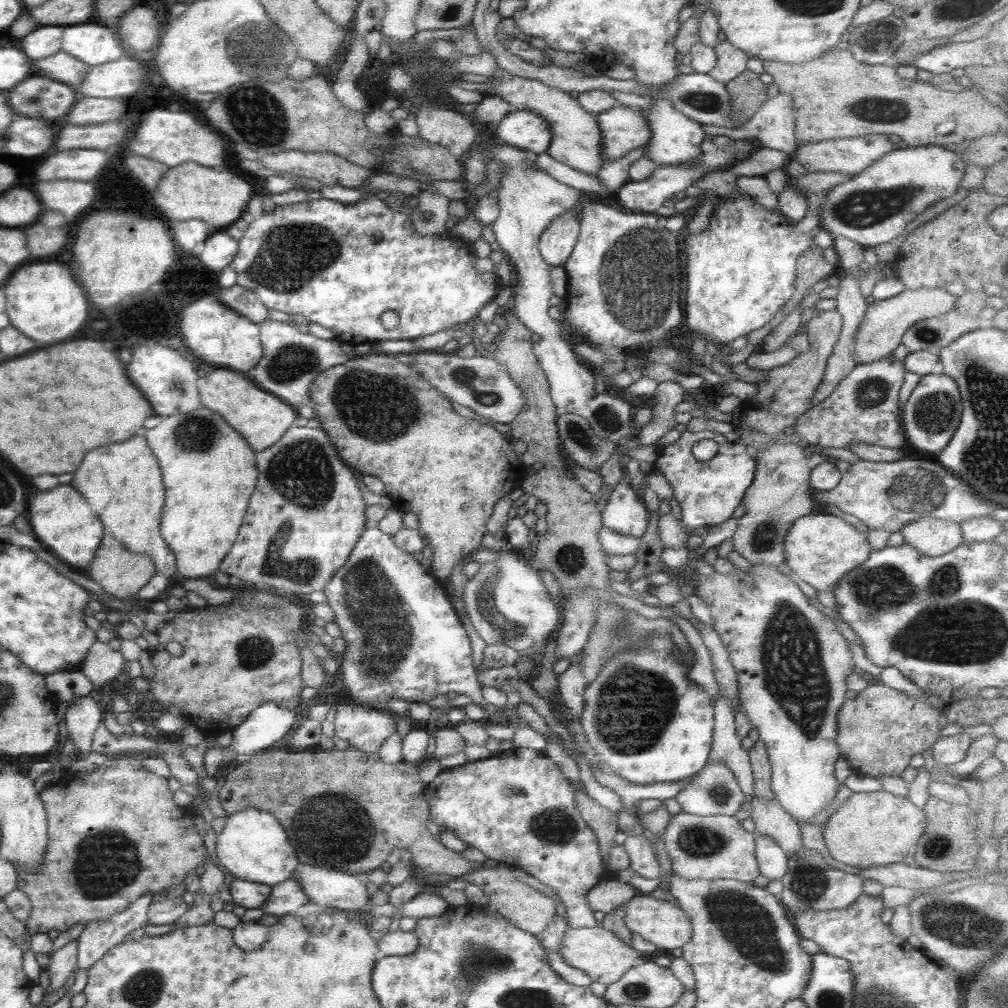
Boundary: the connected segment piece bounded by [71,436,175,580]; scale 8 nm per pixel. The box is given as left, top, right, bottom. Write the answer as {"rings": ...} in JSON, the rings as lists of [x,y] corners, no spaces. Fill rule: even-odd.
{"rings":[[[143,436],[89,450],[73,472],[71,486],[83,494],[82,498],[95,510],[105,533],[116,538],[125,550],[133,554],[148,554],[156,573],[171,580],[175,574],[174,556],[159,532],[164,488],[159,466]]]}

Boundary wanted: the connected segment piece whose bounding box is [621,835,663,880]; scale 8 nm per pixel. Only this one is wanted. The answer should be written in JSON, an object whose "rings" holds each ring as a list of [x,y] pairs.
{"rings":[[[643,835],[627,836],[623,840],[623,850],[629,859],[629,868],[637,872],[641,878],[658,878],[661,880],[662,870],[653,855],[654,849]]]}

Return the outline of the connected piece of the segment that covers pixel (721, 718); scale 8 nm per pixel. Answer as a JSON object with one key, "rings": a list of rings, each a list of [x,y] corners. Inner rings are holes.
{"rings":[[[718,692],[713,702],[713,734],[708,759],[716,760],[734,774],[744,796],[752,796],[752,772],[748,751],[742,747],[742,737],[734,730],[734,711]]]}

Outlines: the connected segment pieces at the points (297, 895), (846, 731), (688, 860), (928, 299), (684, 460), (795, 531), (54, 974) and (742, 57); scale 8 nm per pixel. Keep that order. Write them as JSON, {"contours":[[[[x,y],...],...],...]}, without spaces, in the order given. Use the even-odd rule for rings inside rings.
{"contours":[[[[291,877],[270,887],[265,902],[262,902],[258,908],[261,909],[263,915],[281,917],[292,913],[292,910],[305,903],[309,903],[307,897],[304,896],[300,884]]],[[[872,682],[861,692],[857,692],[854,699],[846,699],[837,711],[835,724],[835,742],[841,758],[846,760],[854,771],[878,778],[881,775],[899,776],[901,771],[907,768],[913,754],[928,753],[930,746],[939,738],[939,732],[947,725],[947,720],[943,712],[927,703],[879,682]]],[[[680,812],[670,815],[660,834],[663,850],[670,862],[670,870],[679,878],[703,880],[733,879],[751,883],[758,875],[754,857],[754,836],[741,827],[734,816],[693,816]]],[[[945,287],[918,288],[917,290],[903,289],[891,298],[872,301],[866,305],[863,318],[851,341],[851,358],[855,365],[867,364],[892,354],[892,350],[899,346],[903,332],[914,322],[933,318],[945,314],[954,308],[955,296],[945,290]]],[[[683,431],[673,444],[667,444],[658,450],[652,466],[671,487],[672,496],[681,511],[679,524],[690,534],[696,528],[717,525],[731,517],[741,503],[745,489],[753,481],[755,460],[747,454],[741,438],[727,442],[727,439],[713,431]],[[699,440],[717,442],[717,453],[711,460],[697,461],[691,455],[691,449]]],[[[829,514],[806,515],[797,519],[789,527],[782,545],[784,563],[792,576],[808,584],[817,593],[835,591],[843,575],[859,566],[872,551],[867,544],[866,534]]],[[[76,940],[67,942],[50,956],[46,973],[49,975],[49,986],[43,990],[43,997],[57,991],[66,982],[71,971],[75,970],[77,953]]],[[[726,41],[718,42],[713,50],[715,64],[708,72],[713,80],[726,83],[745,70],[745,62],[749,57],[742,50],[734,48]]]]}

